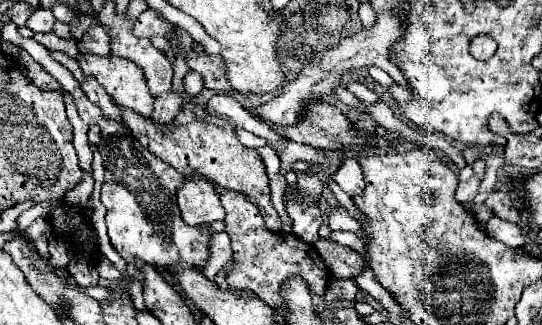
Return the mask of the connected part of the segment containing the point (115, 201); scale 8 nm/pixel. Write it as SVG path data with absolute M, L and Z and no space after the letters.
M23 36L19 38L17 46L25 48L45 68L45 72L49 72L61 84L61 88L73 96L77 112L83 118L83 122L87 122L89 126L97 124L101 128L101 142L97 146L105 166L101 202L107 208L105 222L109 228L111 244L125 258L129 276L143 280L141 272L135 266L137 258L147 264L157 264L163 270L175 264L191 264L197 270L203 270L207 260L209 234L201 232L197 226L187 226L181 220L175 190L183 184L183 174L179 174L173 166L167 166L167 162L155 158L155 154L151 154L145 146L139 146L139 142L135 142L135 136L131 134L131 130L127 130L127 126L107 118L101 112L101 108L85 96L73 74L63 64L59 64L49 56L45 46L41 46L33 38Z

